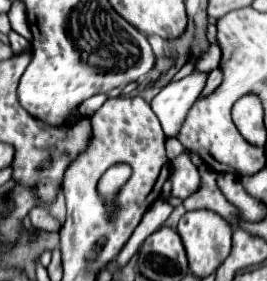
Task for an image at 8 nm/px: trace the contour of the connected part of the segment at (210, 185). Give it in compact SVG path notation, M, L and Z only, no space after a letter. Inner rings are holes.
M206 165L198 167L202 173L202 189L198 193L194 193L194 197L188 197L184 201L186 211L196 211L196 209L208 209L218 213L226 223L230 223L232 227L242 223L244 217L240 213L238 207L234 207L216 187L216 173L210 171Z

